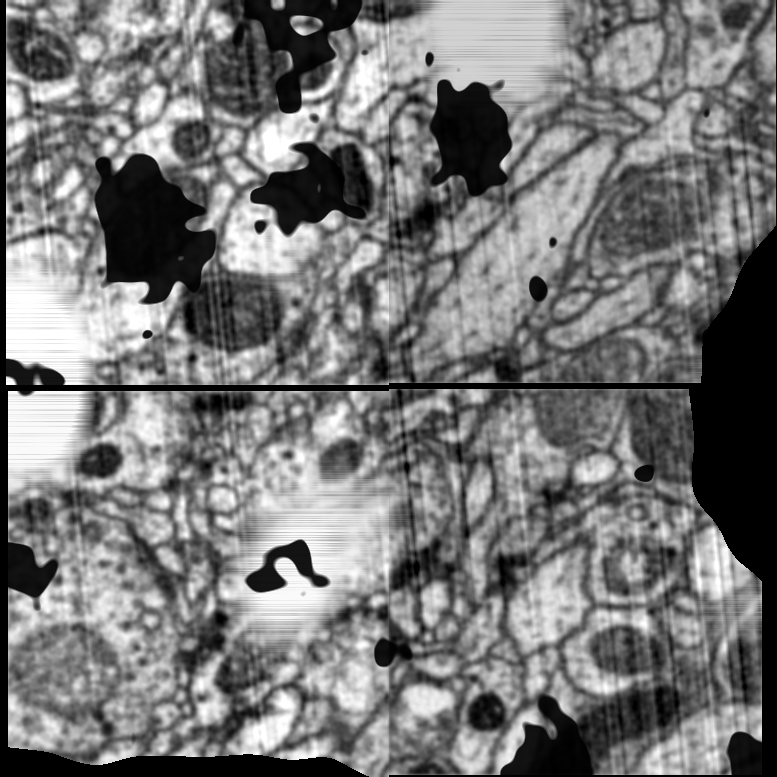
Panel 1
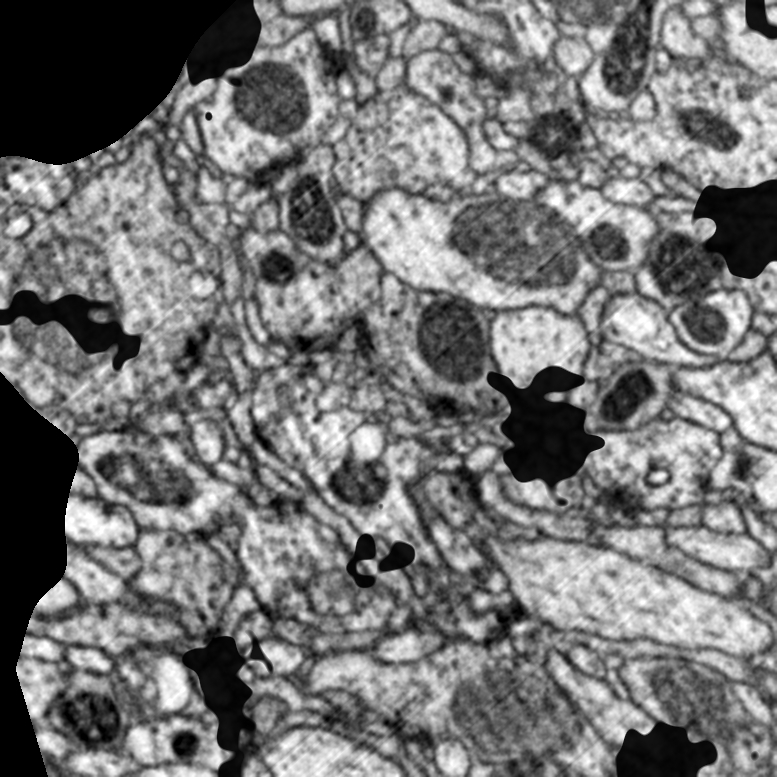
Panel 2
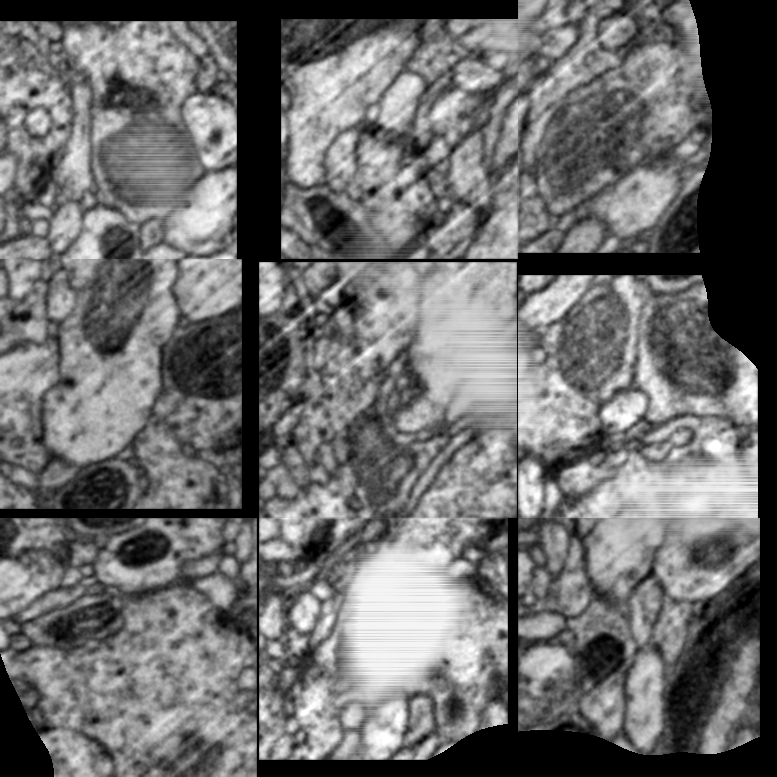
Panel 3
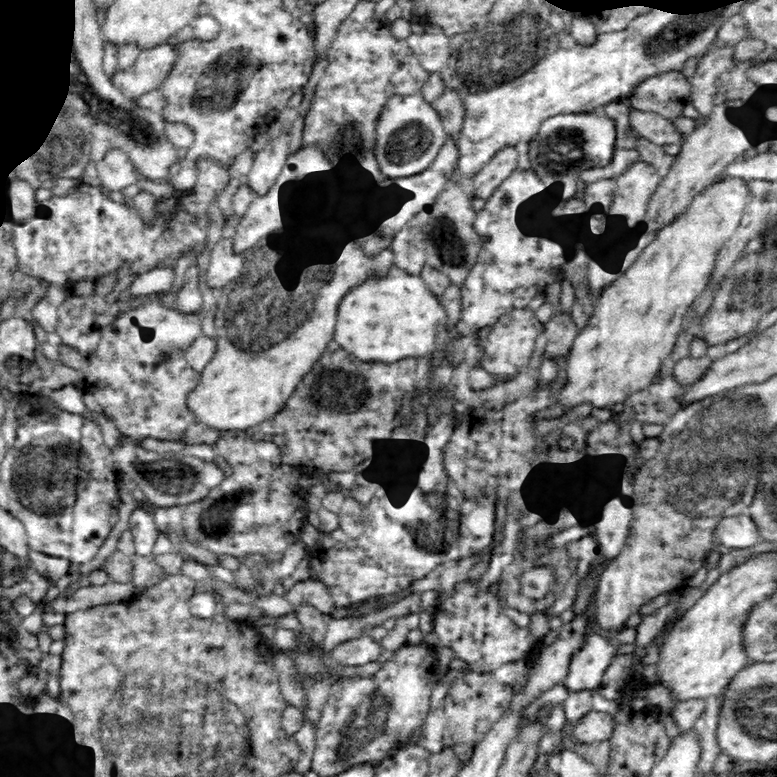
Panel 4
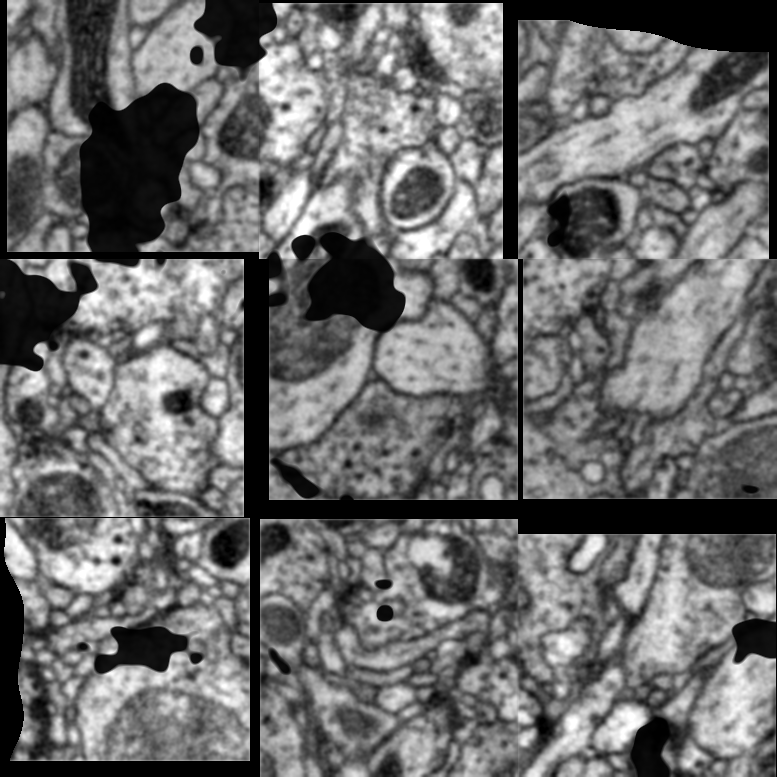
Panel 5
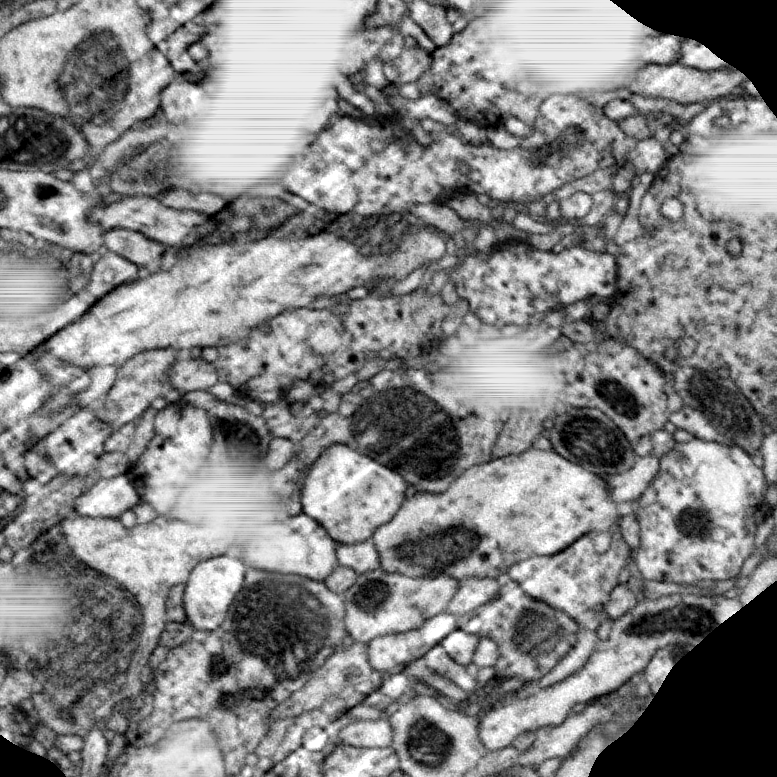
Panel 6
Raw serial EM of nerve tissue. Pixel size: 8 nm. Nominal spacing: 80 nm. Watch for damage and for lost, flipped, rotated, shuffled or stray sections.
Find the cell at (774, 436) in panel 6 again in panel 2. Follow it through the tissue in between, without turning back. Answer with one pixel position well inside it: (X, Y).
(191, 93)

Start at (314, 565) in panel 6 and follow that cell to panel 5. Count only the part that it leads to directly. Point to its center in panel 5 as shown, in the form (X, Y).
(411, 249)

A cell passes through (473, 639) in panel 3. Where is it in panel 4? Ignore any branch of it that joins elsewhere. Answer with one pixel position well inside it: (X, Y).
(475, 703)

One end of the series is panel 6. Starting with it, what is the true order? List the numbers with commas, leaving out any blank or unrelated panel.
6, 3, 1, 2, 4, 5

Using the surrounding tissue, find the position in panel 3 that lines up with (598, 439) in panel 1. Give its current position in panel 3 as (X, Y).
(623, 378)

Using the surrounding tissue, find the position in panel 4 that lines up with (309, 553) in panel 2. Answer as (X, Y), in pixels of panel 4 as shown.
(492, 597)

